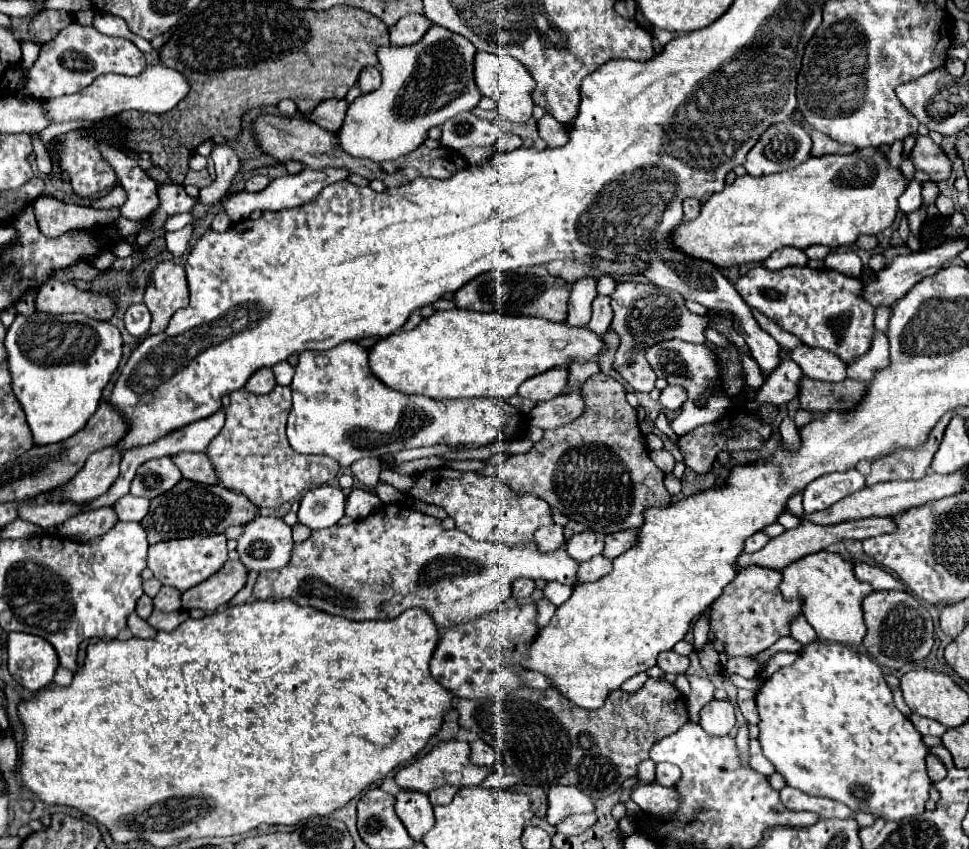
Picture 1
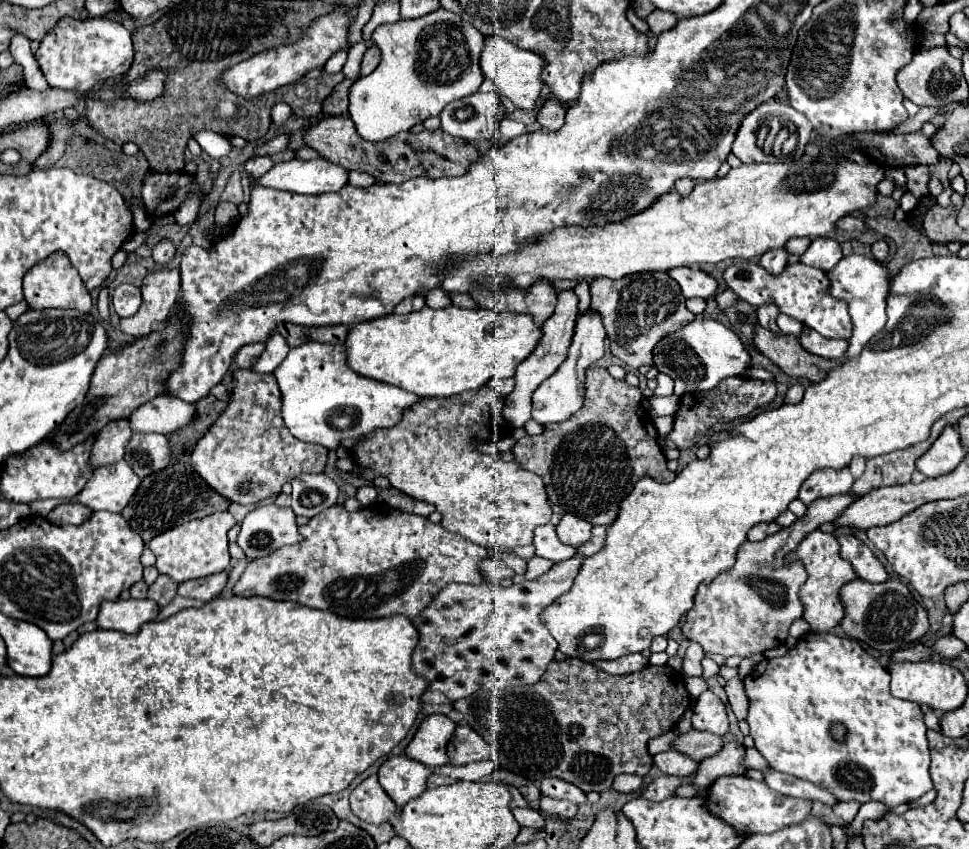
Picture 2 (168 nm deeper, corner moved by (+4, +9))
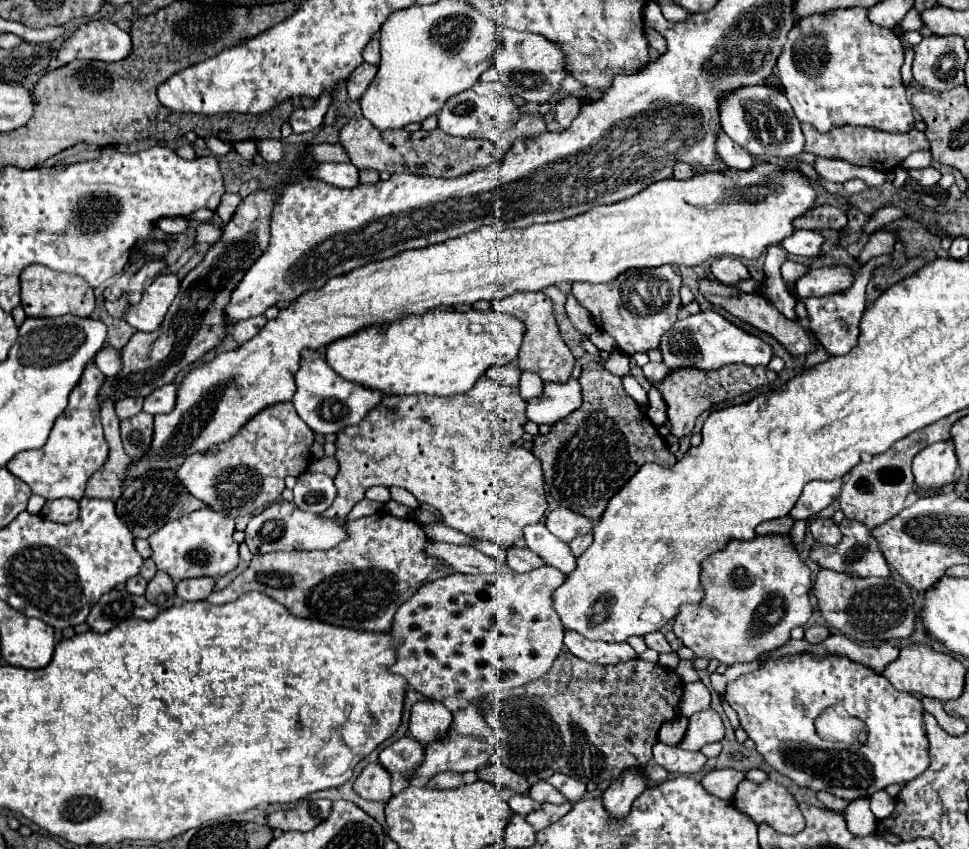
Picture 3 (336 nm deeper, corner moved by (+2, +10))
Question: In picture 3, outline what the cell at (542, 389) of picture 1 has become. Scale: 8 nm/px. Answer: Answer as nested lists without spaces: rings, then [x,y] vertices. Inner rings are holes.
[[[524,371],[522,377],[520,377],[520,395],[522,399],[532,399],[536,395],[542,393],[542,379],[538,373],[532,373],[532,371]]]

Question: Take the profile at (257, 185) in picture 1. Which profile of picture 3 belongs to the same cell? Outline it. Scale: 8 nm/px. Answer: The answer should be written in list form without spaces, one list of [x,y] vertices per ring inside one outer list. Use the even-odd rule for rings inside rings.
[[[264,139],[264,141],[258,141],[256,147],[258,147],[258,155],[268,163],[276,163],[282,159],[282,141]]]

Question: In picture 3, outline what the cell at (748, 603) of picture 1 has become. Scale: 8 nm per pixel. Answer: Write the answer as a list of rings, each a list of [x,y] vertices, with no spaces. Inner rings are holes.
[[[770,533],[760,535],[750,541],[730,541],[724,553],[716,553],[716,557],[708,557],[702,565],[702,585],[704,585],[704,601],[698,605],[684,605],[674,619],[674,633],[686,647],[694,651],[696,657],[718,659],[724,665],[754,661],[756,655],[764,651],[778,649],[790,639],[790,631],[798,625],[806,625],[812,615],[810,607],[810,569],[802,561],[798,549],[794,547],[790,535]]]

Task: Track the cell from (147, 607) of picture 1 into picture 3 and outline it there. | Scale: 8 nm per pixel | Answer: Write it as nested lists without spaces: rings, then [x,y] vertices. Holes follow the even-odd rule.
[[[136,575],[136,577],[132,577],[132,579],[126,581],[126,589],[128,589],[130,593],[134,593],[134,595],[144,595],[144,591],[146,591],[146,581],[144,581],[140,575]]]

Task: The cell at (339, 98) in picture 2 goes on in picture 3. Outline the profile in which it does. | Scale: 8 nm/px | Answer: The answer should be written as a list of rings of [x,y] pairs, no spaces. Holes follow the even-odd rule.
[[[362,63],[358,65],[352,75],[348,77],[348,97],[352,101],[358,101],[362,97],[362,93],[368,89],[368,85],[372,83],[374,75],[376,75],[376,65],[368,65],[368,63]]]

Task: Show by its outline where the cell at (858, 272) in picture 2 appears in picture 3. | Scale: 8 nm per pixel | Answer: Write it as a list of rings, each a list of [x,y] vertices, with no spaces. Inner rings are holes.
[[[830,265],[820,269],[810,269],[796,283],[796,293],[800,297],[826,297],[834,293],[844,293],[854,285],[854,271],[844,265]]]

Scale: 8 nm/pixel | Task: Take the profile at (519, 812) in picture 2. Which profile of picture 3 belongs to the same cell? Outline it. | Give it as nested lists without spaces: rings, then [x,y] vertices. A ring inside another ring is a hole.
[[[518,793],[510,797],[508,805],[510,805],[510,809],[512,809],[514,813],[518,813],[518,815],[528,815],[528,813],[538,811],[538,809],[542,807],[540,803],[536,803],[536,801],[530,799],[528,795],[518,795]]]

